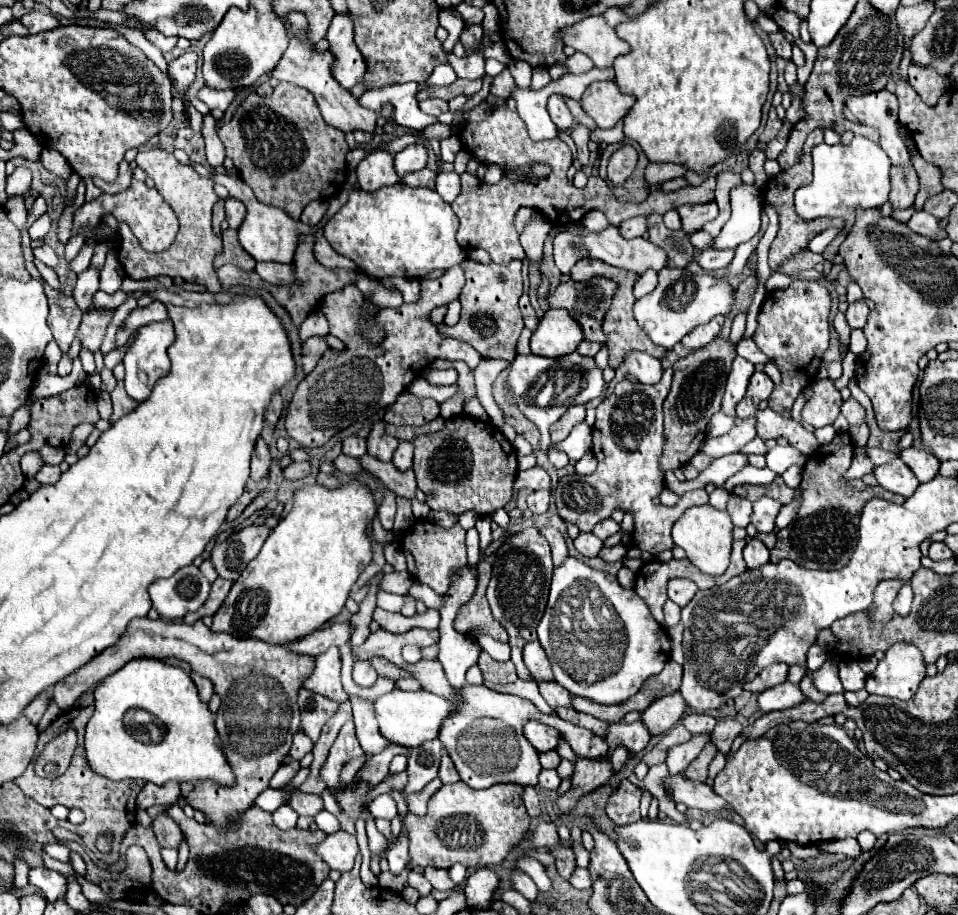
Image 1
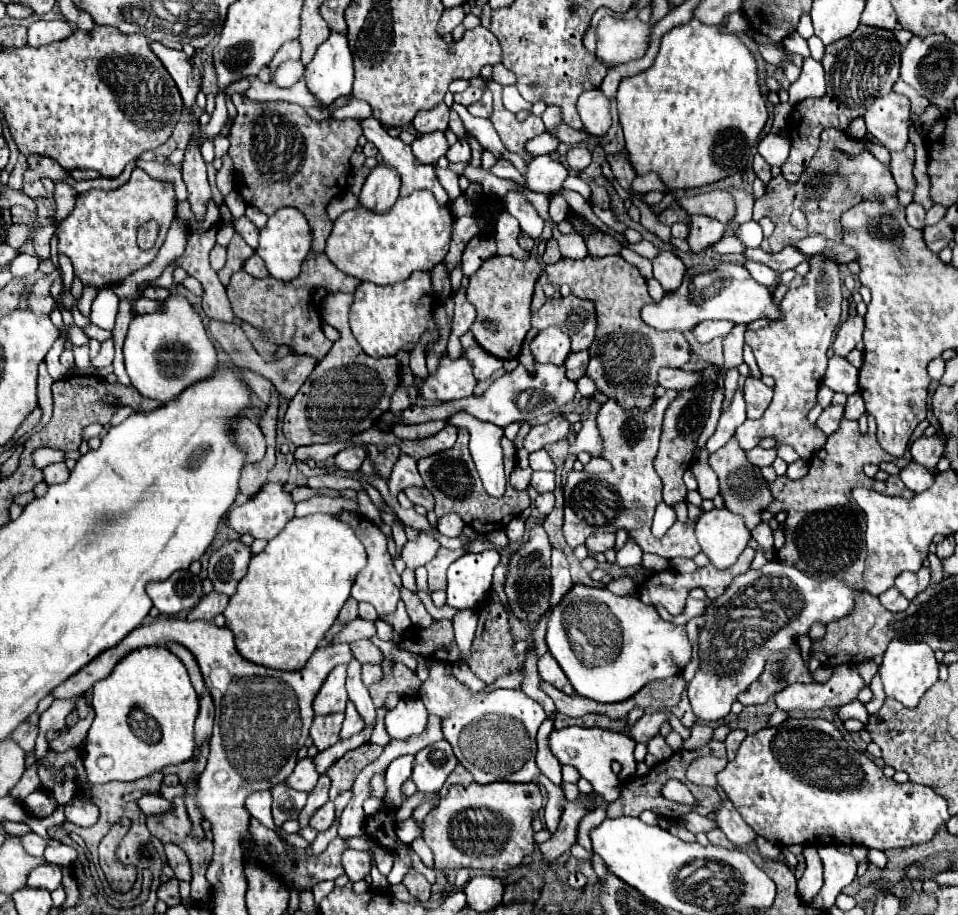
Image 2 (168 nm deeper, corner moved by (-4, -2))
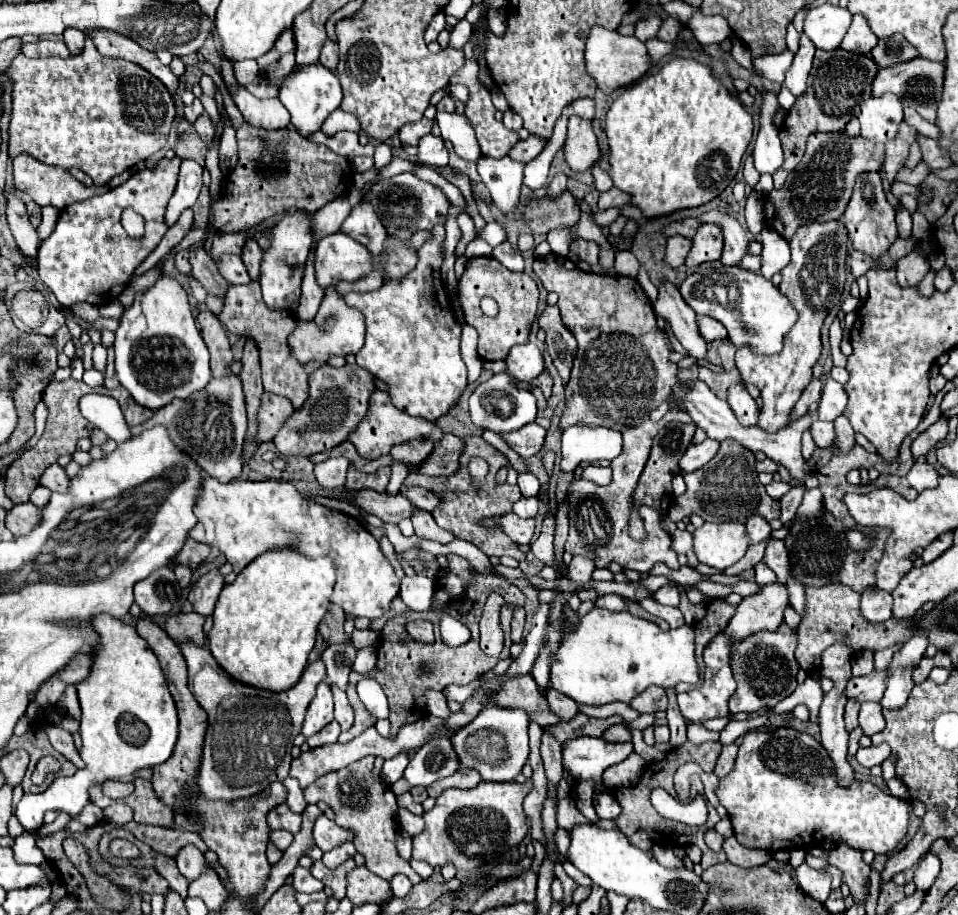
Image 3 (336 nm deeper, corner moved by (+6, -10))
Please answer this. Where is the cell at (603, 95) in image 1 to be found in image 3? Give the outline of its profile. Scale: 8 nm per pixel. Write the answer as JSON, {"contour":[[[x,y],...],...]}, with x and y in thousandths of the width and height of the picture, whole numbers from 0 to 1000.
{"contour":[[[595,127],[589,166],[591,166],[593,181],[601,188],[608,188],[608,186],[620,181],[620,177],[626,173],[626,162],[624,162],[618,131],[610,131],[605,127]]]}

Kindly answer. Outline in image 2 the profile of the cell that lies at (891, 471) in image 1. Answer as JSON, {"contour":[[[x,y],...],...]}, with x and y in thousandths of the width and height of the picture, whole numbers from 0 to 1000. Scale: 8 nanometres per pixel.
{"contour":[[[950,505],[946,511],[942,511],[939,522],[954,538],[962,538],[965,533],[971,533],[975,527],[975,518],[958,505]]]}

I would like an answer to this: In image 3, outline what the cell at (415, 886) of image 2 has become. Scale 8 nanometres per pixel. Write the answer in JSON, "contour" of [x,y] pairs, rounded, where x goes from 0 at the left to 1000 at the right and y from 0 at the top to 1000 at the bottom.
{"contour":[[[415,955],[407,962],[407,968],[409,968],[409,975],[413,981],[422,981],[428,973],[430,973],[430,964],[422,957],[422,955]]]}

